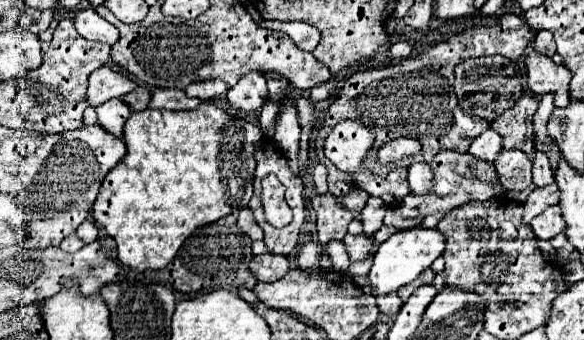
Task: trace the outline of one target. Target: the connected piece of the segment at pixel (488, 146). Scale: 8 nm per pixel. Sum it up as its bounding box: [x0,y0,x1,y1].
[467,127,503,161]

